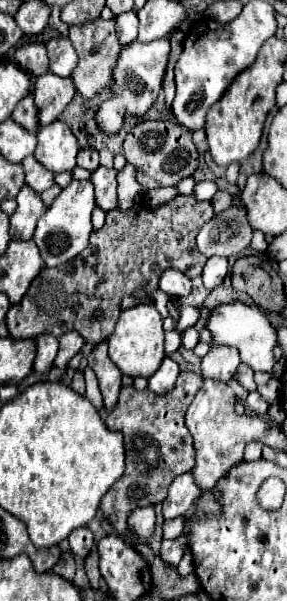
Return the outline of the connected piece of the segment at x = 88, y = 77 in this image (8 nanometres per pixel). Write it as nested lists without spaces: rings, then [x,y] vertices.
[[[95,19],[87,25],[73,25],[73,27],[69,27],[69,39],[79,55],[79,63],[71,75],[77,91],[85,99],[91,99],[101,91],[109,91],[111,89],[111,67],[115,65],[115,59],[119,57],[119,51],[121,51],[121,45],[119,45],[117,33],[115,33],[115,21],[113,19],[111,21]]]

